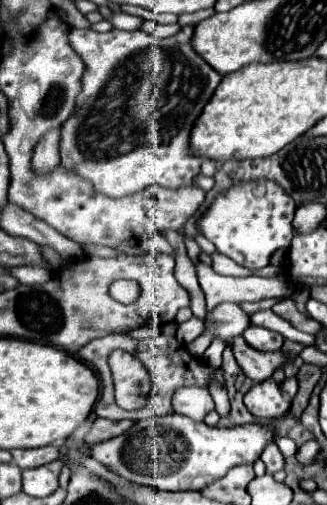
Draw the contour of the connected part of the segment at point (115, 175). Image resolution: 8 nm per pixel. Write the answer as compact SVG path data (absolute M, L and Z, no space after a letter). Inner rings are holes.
M190 25L168 39L158 39L142 29L96 33L92 29L70 29L70 47L84 61L82 89L70 119L62 125L62 165L88 179L96 191L108 197L124 197L148 185L184 187L200 173L202 157L190 151L190 133L204 105L214 95L224 75L212 69L190 45Z

